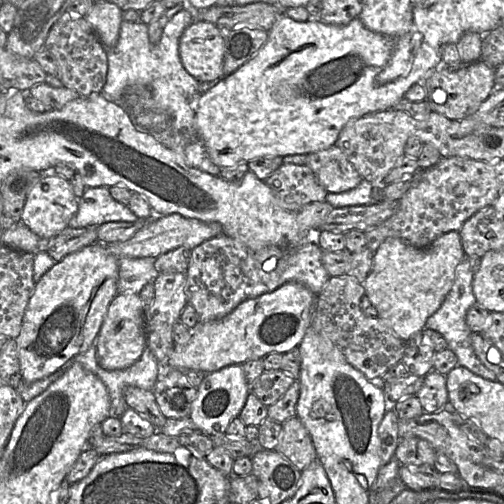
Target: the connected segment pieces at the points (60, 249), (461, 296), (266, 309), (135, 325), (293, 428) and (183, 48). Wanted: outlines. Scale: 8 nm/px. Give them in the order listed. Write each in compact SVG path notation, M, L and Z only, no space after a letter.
M67 227L57 236L50 239L47 253L55 262L59 262L66 256L95 243L97 243L96 227Z
M465 257L456 267L455 279L451 290L439 309L427 319L425 328L430 328L443 335L447 342L447 347L456 354L459 365L482 378L494 381L496 380L495 374L479 360L474 352L471 344L472 331L466 323L466 313L476 303L476 298L472 290L473 277L474 273L469 266L467 257Z
M290 281L271 292L247 299L222 319L198 323L189 342L175 345L166 364L180 371L198 369L208 374L248 360L263 359L272 352L284 354L298 347L311 325L316 296L304 284Z
M117 294L108 306L94 346L98 364L109 371L123 370L133 365L146 345L144 306L138 294Z
M296 415L283 422L280 441L275 450L290 460L300 471L317 459L311 436Z
M194 20L179 39L179 56L185 70L202 84L212 84L223 76L224 37L216 25Z

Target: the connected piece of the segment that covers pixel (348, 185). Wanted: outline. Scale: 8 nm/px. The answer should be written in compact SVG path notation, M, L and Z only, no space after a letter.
M336 145L307 154L308 166L327 193L342 193L357 187L363 178Z

